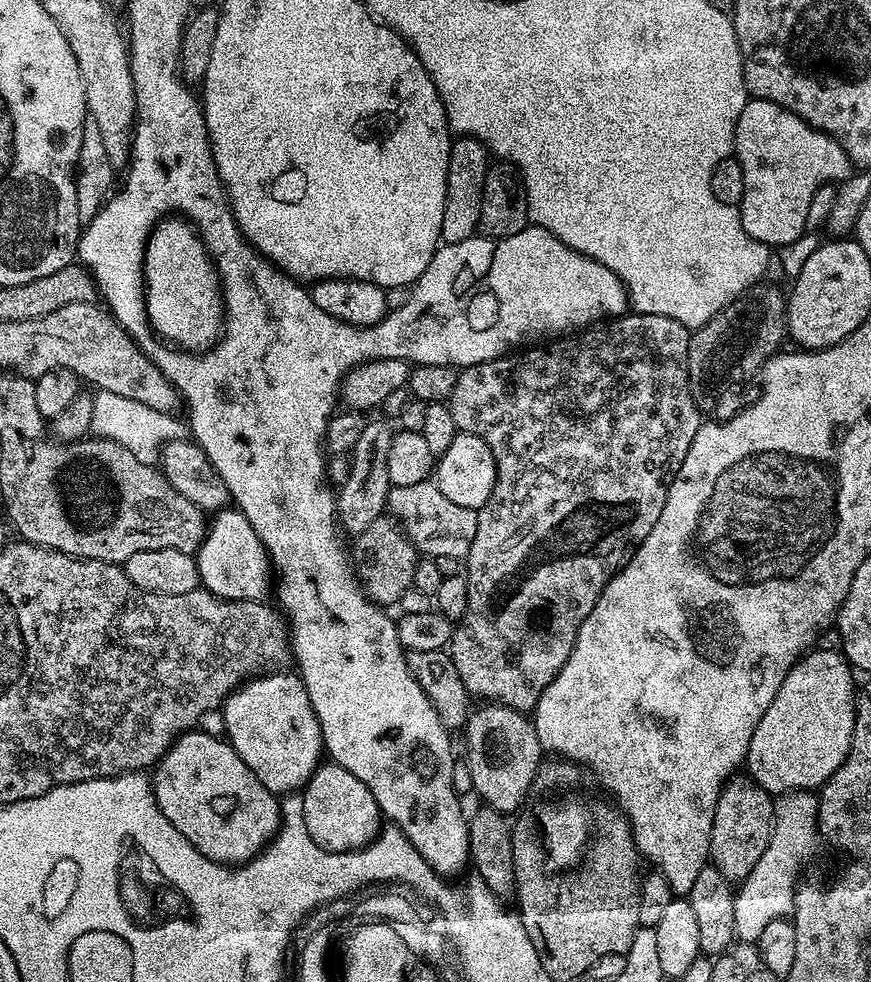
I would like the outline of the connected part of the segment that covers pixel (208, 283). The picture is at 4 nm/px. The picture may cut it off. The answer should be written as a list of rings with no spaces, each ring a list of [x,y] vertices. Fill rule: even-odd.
[[[165,218],[153,228],[152,233],[148,235],[148,242],[144,246],[144,305],[148,311],[148,323],[151,331],[156,331],[164,340],[169,340],[172,344],[177,344],[188,354],[204,354],[211,349],[212,345],[220,339],[224,327],[224,294],[220,283],[220,275],[216,273],[216,266],[212,262],[212,256],[204,244],[201,233],[192,227],[189,221],[183,218]]]

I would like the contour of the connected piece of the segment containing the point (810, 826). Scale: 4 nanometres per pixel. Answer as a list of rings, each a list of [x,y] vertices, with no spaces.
[[[811,791],[789,792],[781,795],[774,804],[772,833],[766,851],[758,858],[754,870],[735,889],[734,926],[737,941],[754,942],[762,934],[766,922],[783,920],[792,915],[792,894],[800,867],[816,852],[818,800]]]

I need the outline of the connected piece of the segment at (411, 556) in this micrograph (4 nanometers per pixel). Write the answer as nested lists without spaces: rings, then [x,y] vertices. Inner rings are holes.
[[[391,515],[374,518],[366,530],[355,533],[350,544],[350,559],[360,577],[360,585],[375,604],[381,606],[399,605],[402,594],[412,587],[418,553],[416,547],[408,541],[408,536],[400,529]]]

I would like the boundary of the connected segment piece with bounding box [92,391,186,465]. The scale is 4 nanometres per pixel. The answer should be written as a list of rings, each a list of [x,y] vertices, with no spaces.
[[[97,391],[92,396],[94,402],[94,418],[92,432],[99,439],[118,442],[118,446],[126,446],[134,458],[143,464],[155,465],[160,459],[160,449],[171,440],[183,440],[186,428],[175,419],[175,415],[159,412],[150,406],[142,406],[142,402],[130,402],[130,398],[122,398],[118,394]]]

